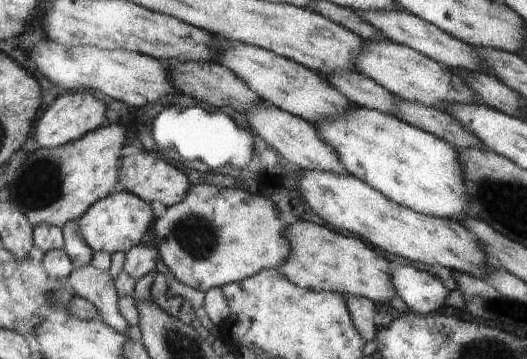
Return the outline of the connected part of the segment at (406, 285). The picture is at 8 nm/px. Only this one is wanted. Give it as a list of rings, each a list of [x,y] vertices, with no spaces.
[[[396,265],[392,282],[413,313],[428,316],[443,307],[449,291],[439,277],[413,266]]]

